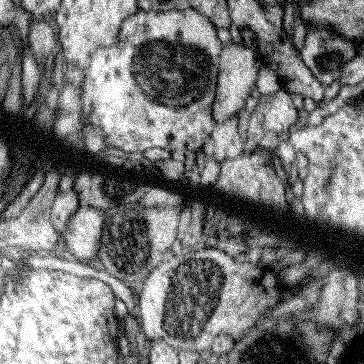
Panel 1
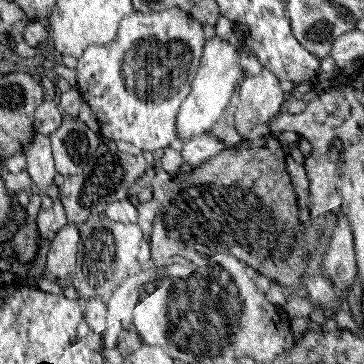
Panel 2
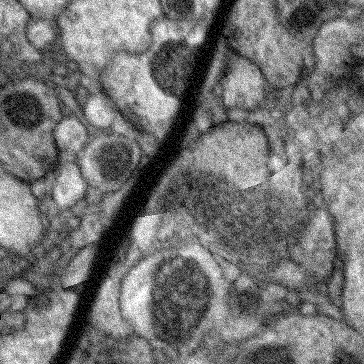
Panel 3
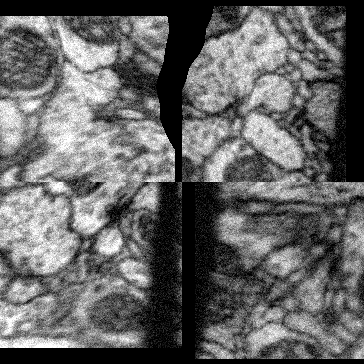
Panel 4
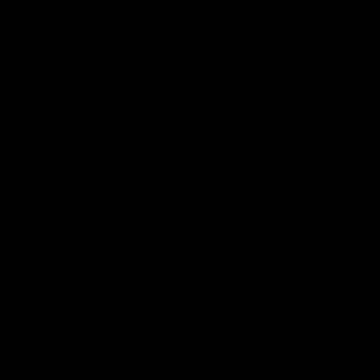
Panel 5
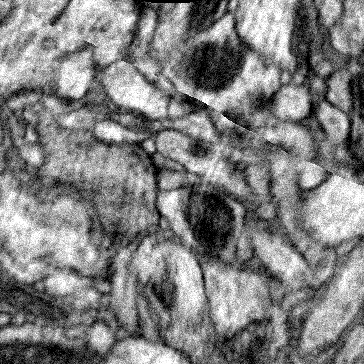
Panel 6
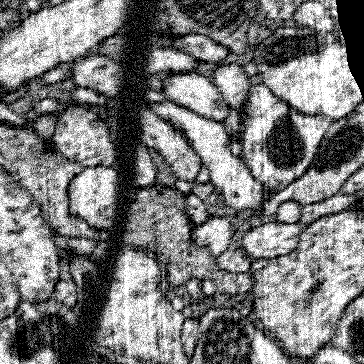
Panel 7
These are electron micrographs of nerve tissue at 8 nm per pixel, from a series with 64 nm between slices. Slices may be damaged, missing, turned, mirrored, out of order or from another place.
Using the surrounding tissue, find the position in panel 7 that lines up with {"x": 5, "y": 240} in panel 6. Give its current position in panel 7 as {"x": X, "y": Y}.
{"x": 115, "y": 332}

